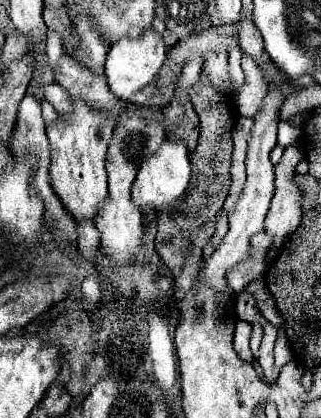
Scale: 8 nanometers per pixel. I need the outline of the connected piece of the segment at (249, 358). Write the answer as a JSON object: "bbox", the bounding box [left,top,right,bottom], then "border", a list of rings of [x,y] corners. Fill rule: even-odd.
{"bbox":[233,320,253,362],"border":[[[238,320],[235,324],[233,345],[237,356],[243,362],[253,362],[253,354],[249,350],[249,334],[251,334],[251,324]]]}

